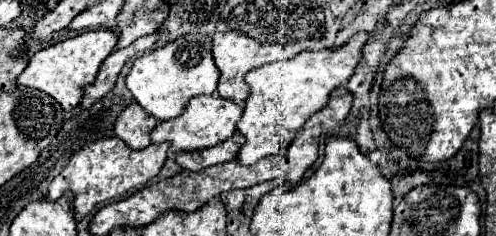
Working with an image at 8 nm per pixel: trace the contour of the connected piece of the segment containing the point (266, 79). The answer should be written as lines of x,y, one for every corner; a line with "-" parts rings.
358,32
342,48
326,48
318,52
310,50
298,54
292,60
274,62
250,70
250,74
246,74
250,96
246,98
242,118
236,126
238,132
244,136
244,144
238,150
236,162
242,166
250,166
264,156
284,154
304,122
322,106
326,106
330,92
338,86
346,86
346,80
352,76
358,60
362,58
362,46
366,38
366,32

